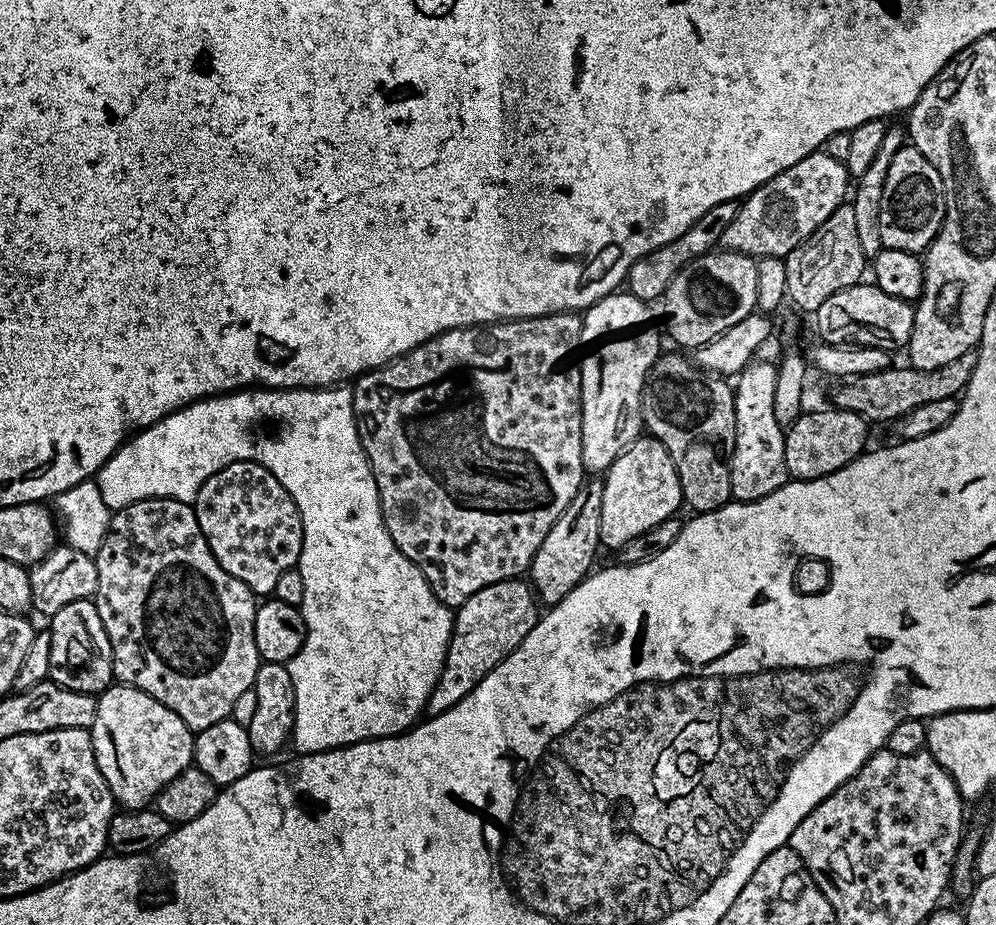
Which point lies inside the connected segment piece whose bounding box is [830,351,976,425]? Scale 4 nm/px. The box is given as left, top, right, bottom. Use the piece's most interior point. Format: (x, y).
(877, 397)

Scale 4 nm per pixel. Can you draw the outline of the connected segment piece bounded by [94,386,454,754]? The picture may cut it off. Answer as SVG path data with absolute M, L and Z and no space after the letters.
M257 387L255 390L229 392L223 396L210 396L207 400L196 400L193 404L188 404L177 412L171 412L166 418L154 422L149 428L139 429L135 435L125 440L116 453L109 460L104 461L94 481L98 490L101 491L102 501L111 510L130 506L135 500L159 500L161 498L181 500L183 504L192 504L202 482L206 482L206 478L218 474L218 470L230 466L236 460L255 460L257 464L266 466L266 470L270 470L270 474L274 474L274 478L278 478L278 482L286 486L302 518L302 554L298 565L302 574L302 602L298 607L304 619L304 641L298 654L294 654L294 658L287 663L290 670L290 682L294 682L294 710L296 711L291 747L296 747L295 751L300 754L328 752L332 748L345 748L347 744L357 744L363 740L381 740L384 736L398 736L401 732L407 732L421 719L428 698L440 677L440 671L448 653L448 643L452 637L454 612L432 593L432 587L428 585L428 580L418 570L418 566L414 566L414 562L410 562L410 558L406 558L402 550L394 546L386 530L380 513L380 499L372 467L368 465L368 459L362 450L362 442L358 438L356 415L352 409L351 387L286 388L283 390Z

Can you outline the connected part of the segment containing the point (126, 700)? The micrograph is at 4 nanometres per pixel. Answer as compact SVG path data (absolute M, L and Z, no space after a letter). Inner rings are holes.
M119 682L99 693L96 702L96 717L90 729L94 758L98 762L98 770L102 770L102 778L106 778L106 786L112 791L112 799L121 809L139 810L147 808L155 801L156 795L182 770L186 770L194 760L194 732L162 702L150 698L137 688Z

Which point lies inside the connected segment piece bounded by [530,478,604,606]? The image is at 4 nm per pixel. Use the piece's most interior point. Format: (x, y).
(566, 555)

